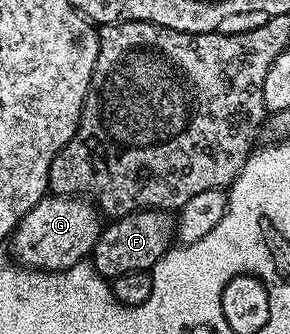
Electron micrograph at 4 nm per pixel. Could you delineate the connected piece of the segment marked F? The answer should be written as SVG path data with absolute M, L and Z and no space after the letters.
M134 211L131 215L111 219L108 224L100 230L97 245L89 256L96 273L108 281L121 273L150 272L152 265L171 250L176 238L176 220L166 211Z

